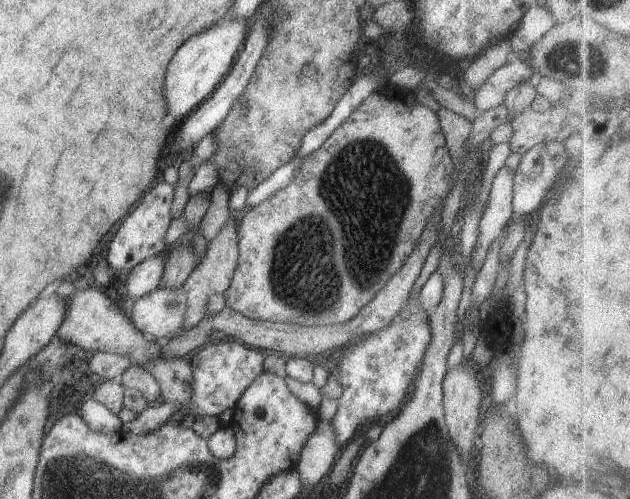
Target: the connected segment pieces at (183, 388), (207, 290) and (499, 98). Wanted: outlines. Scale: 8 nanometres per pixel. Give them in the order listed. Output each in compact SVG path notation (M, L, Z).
M183 358L159 360L158 365L150 368L160 385L164 402L172 403L178 410L184 410L192 398L192 364Z
M231 214L228 222L224 224L224 228L218 232L218 236L207 244L207 251L200 264L188 276L184 282L184 290L186 294L188 308L186 308L186 318L184 318L184 328L194 328L198 322L206 316L206 306L208 306L208 298L214 294L223 294L223 292L230 286L234 271L238 262L238 237L236 228L238 222Z
M516 60L514 63L506 62L502 68L498 68L472 96L474 106L479 114L496 108L505 101L505 96L514 86L520 82L528 82L535 86L539 83L538 76L524 61Z

